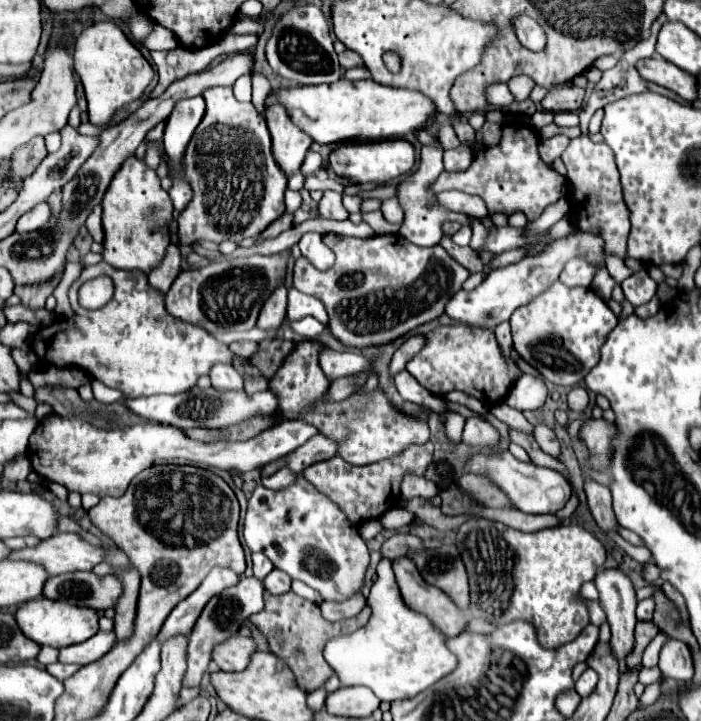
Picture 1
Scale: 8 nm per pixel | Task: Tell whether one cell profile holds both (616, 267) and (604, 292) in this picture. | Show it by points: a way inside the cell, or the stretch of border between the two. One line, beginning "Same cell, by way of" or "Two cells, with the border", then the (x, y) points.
Two cells, with the border (604, 267), (609, 272), (609, 275), (613, 277), (617, 285)

